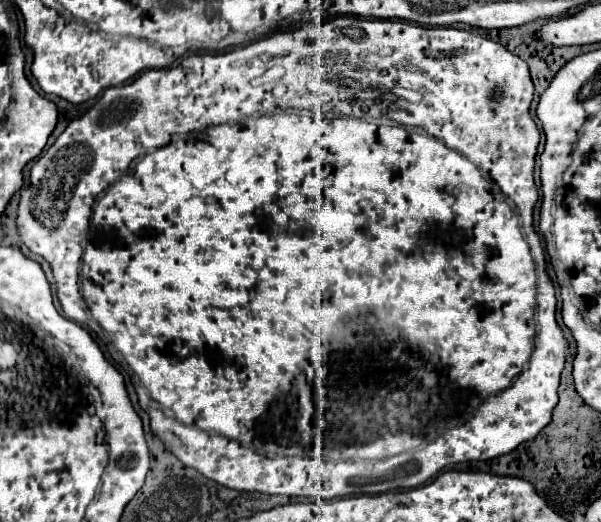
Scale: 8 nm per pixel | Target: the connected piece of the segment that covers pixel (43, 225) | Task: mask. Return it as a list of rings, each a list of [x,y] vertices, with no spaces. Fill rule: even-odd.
[[[354,16],[308,22],[300,30],[273,32],[267,38],[248,44],[246,48],[233,48],[216,56],[188,56],[174,68],[148,70],[132,84],[108,88],[100,96],[100,102],[96,102],[96,106],[92,106],[84,116],[72,120],[68,128],[56,138],[56,142],[32,166],[30,184],[20,190],[22,200],[18,206],[18,232],[22,242],[34,254],[40,254],[44,260],[48,260],[64,316],[82,326],[88,326],[94,332],[98,330],[98,338],[105,347],[110,348],[107,349],[109,355],[114,356],[111,359],[115,363],[122,362],[125,370],[131,370],[132,381],[136,380],[137,383],[133,385],[139,404],[151,419],[152,432],[186,466],[196,468],[206,478],[234,490],[312,496],[322,500],[356,494],[378,494],[394,488],[414,488],[424,484],[448,464],[498,458],[512,452],[522,442],[536,438],[536,434],[550,422],[552,410],[558,402],[566,340],[556,322],[556,292],[546,274],[548,262],[541,237],[536,234],[534,227],[534,204],[538,200],[538,188],[534,184],[534,160],[540,132],[528,114],[532,96],[534,84],[530,80],[528,64],[502,44],[466,30],[444,30],[444,26],[426,28],[410,22],[368,20]],[[424,62],[430,62],[426,68],[428,72],[424,72]],[[332,90],[344,90],[344,116],[336,112],[328,112],[323,116],[320,112],[324,102],[322,96],[326,98],[326,94],[332,94]],[[410,92],[418,92],[422,100],[408,102],[402,98],[410,96]],[[361,118],[367,122],[358,120]],[[460,154],[484,154],[484,172],[488,172],[500,188],[490,178],[486,178],[478,166]],[[500,190],[516,204],[524,238],[520,234],[518,216]],[[88,308],[98,322],[90,316]],[[346,336],[354,336],[354,356],[350,356],[350,348],[344,352],[346,346],[340,346],[340,340],[348,340]],[[322,361],[324,376],[318,390],[320,411],[317,411],[310,378],[320,372]]]

